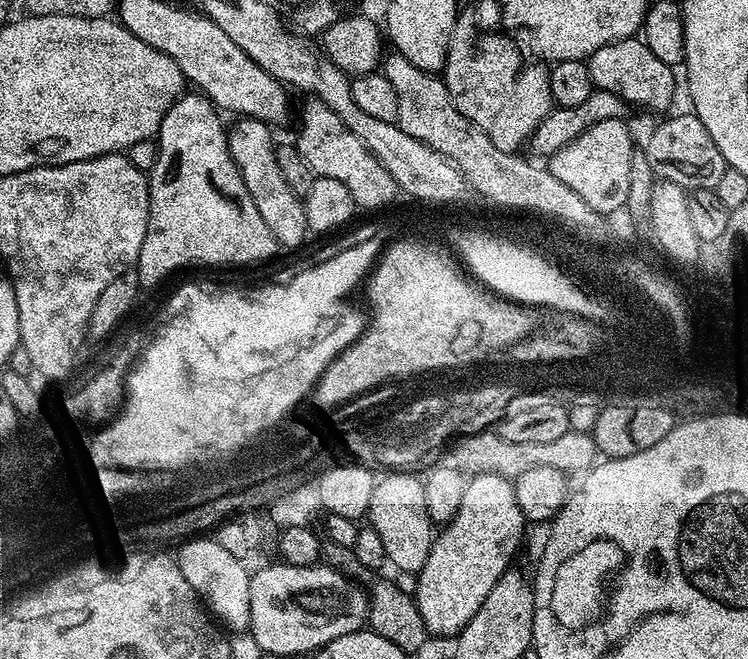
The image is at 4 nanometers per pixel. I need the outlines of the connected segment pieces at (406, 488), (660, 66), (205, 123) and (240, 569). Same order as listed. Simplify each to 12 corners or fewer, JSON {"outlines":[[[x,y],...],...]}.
{"outlines":[[[385,475],[366,520],[397,570],[419,573],[434,525],[421,477]],[[643,39],[594,50],[599,91],[629,106],[669,111],[673,65]],[[188,90],[162,118],[148,176],[141,285],[187,264],[278,252]],[[215,538],[179,545],[182,578],[225,629],[250,622],[249,569]]]}

